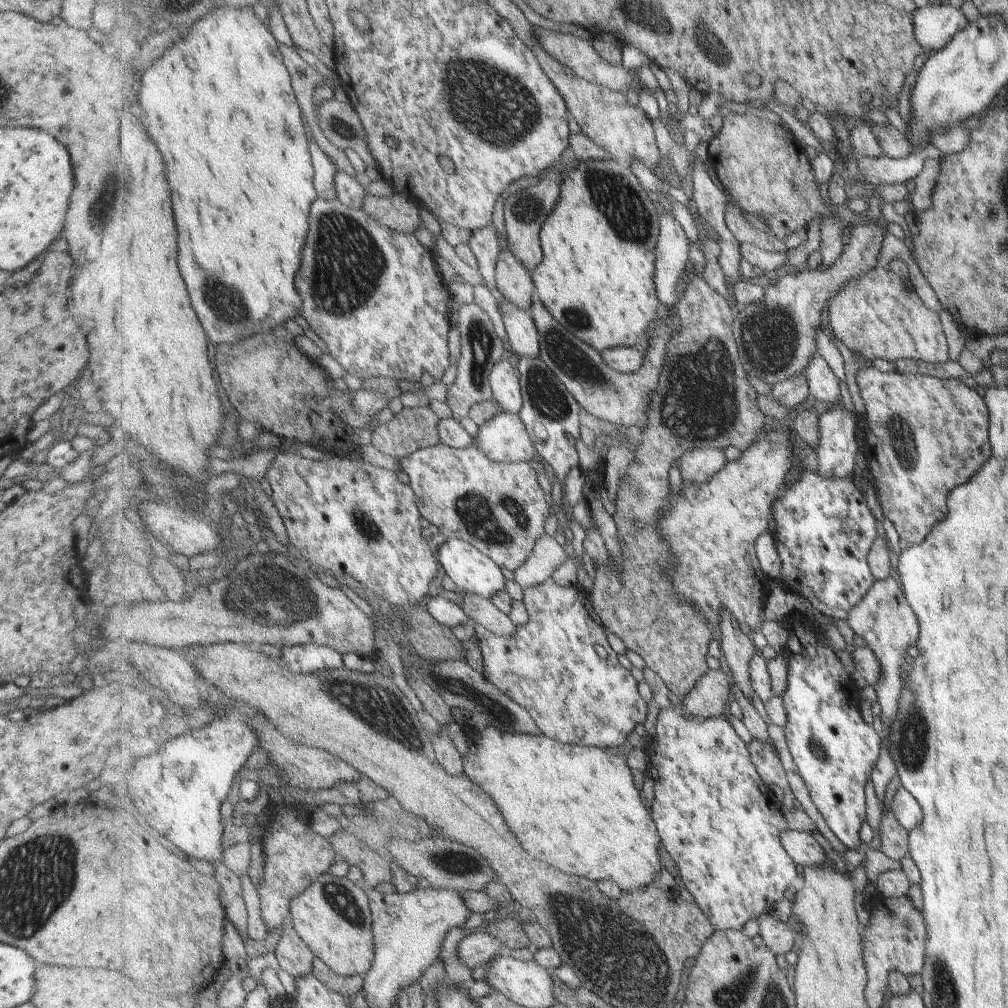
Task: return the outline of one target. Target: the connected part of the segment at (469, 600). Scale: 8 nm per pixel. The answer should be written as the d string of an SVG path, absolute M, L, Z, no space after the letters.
M460 593L462 601L458 605L468 614L469 619L504 637L515 634L516 624L508 614L504 614L492 604L491 599L486 599L477 593Z

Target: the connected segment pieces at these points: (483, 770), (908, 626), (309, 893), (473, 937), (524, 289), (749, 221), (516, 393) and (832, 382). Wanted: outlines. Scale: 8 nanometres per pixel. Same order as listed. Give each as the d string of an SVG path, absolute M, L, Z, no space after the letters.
M469 720L464 726L468 753L463 757L463 776L469 777L495 801L508 827L514 832L514 835L519 839L523 848L531 854L531 857L539 859L544 863L547 862L567 875L583 877L591 882L598 883L605 879L614 880L623 890L628 892L639 890L645 884L654 884L654 880L663 870L660 856L665 854L665 851L651 810L649 810L649 807L641 798L641 793L635 784L633 771L627 766L623 757L619 757L617 754L609 754L609 752L605 752L604 748L589 745L569 745L547 737L545 734L534 735L529 733L507 732L493 725L486 726L482 731L471 731L470 722Z
M888 575L882 579L875 579L865 596L856 604L856 608L843 620L848 630L865 639L868 647L875 653L881 667L880 682L873 686L877 700L881 707L879 715L885 728L895 718L901 686L905 682L906 668L903 660L909 645L915 642L917 636L917 622L915 615L907 604L902 588L895 578Z
M325 872L303 893L293 897L290 905L290 921L315 956L340 975L365 976L369 972L376 957L376 934L367 888L361 888L348 876L338 877L332 872Z
M487 931L484 933L476 932L461 940L457 947L456 954L458 958L469 970L477 966L485 965L494 959L497 955L506 953L498 938L490 935Z
M503 244L496 268L496 279L501 296L515 306L530 312L537 290L532 272Z
M729 195L727 198L726 231L733 233L739 243L753 244L771 253L785 251L785 244L776 232L769 231L765 223L756 221L753 216L743 216L743 212L733 204Z
M503 359L493 367L489 377L495 402L501 411L519 414L524 398L516 364Z
M819 354L813 356L803 373L811 398L821 402L821 406L828 402L837 402L840 398L838 380Z

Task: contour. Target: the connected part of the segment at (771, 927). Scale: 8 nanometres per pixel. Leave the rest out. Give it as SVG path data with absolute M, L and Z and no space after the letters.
M770 912L757 921L762 942L769 950L775 954L785 954L796 947L795 925L791 921L781 923Z

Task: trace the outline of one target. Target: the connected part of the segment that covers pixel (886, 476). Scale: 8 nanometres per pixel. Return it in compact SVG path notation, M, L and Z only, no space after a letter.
M872 366L864 367L860 370L856 375L856 382L860 396L865 404L864 445L862 452L868 465L868 479L874 488L882 515L891 522L891 526L893 526L893 530L897 532L898 536L906 540L909 545L921 544L924 538L932 532L934 523L943 520L947 492L951 488L955 488L957 484L967 482L989 458L989 412L987 412L987 406L983 402L985 394L981 394L981 390L973 389L973 386L969 386L969 382L962 382L960 378L939 379L920 373L880 372Z

